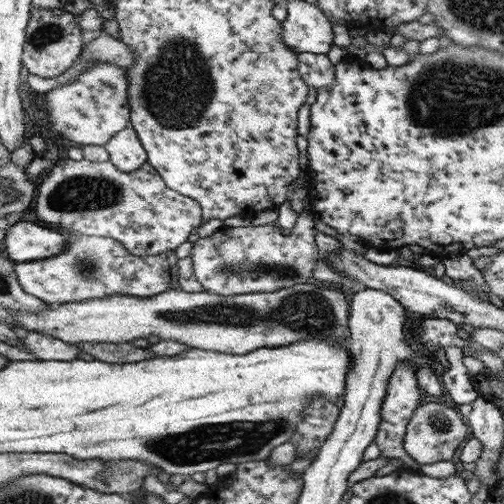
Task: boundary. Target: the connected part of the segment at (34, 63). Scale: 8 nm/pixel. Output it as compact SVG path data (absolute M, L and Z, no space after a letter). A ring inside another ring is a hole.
M64 8L31 9L31 20L27 26L27 38L23 46L23 64L29 74L42 78L56 78L63 75L83 54L82 30L76 18Z

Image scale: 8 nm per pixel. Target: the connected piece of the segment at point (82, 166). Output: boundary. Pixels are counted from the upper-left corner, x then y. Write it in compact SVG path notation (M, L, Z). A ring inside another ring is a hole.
M58 159L54 166L44 172L36 197L36 216L46 226L64 233L78 232L84 236L100 236L117 240L131 253L139 257L159 255L176 250L188 240L190 232L202 226L202 211L199 201L172 189L154 165L143 164L139 171L123 172L112 161L92 162L86 159Z

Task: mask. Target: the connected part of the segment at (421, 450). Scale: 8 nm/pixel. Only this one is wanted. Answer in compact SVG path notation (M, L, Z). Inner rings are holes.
M440 401L427 402L412 415L403 445L407 453L420 464L450 461L462 442L468 438L468 427L453 407L444 406L444 402Z

